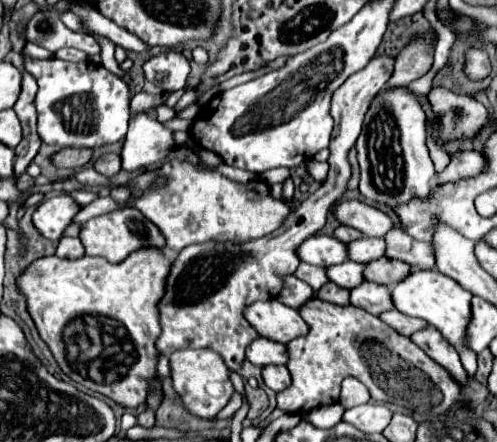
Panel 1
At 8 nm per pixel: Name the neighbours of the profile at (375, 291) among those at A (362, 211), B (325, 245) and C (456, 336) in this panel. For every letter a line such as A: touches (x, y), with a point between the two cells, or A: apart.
A: apart
B: apart
C: touches (391, 297)

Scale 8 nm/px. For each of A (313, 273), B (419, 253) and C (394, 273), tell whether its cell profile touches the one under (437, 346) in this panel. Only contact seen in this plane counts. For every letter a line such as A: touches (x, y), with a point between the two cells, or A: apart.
A: apart
B: apart
C: apart

